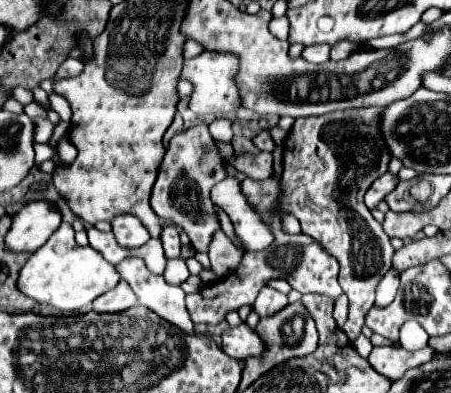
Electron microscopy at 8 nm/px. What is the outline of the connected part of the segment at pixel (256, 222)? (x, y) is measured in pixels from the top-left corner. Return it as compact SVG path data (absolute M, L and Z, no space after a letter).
M225 178L211 190L213 202L227 212L235 226L235 234L241 238L247 250L259 252L271 246L273 234L267 222L263 222L261 214L255 212L255 208L247 202L247 198L241 192L239 180Z

